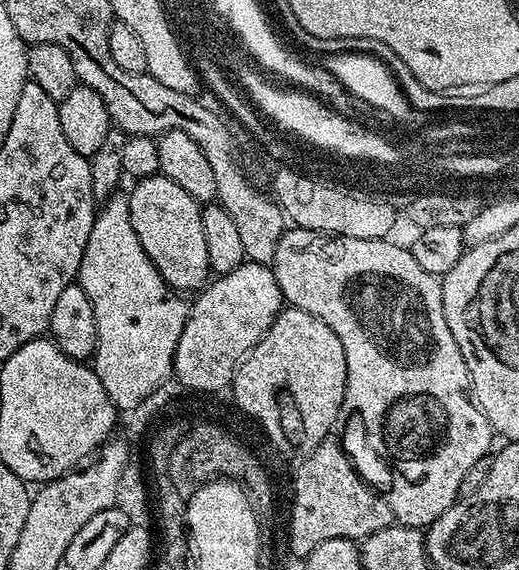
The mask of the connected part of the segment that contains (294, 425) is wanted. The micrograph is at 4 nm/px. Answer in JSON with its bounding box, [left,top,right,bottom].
[229,305,347,456]

